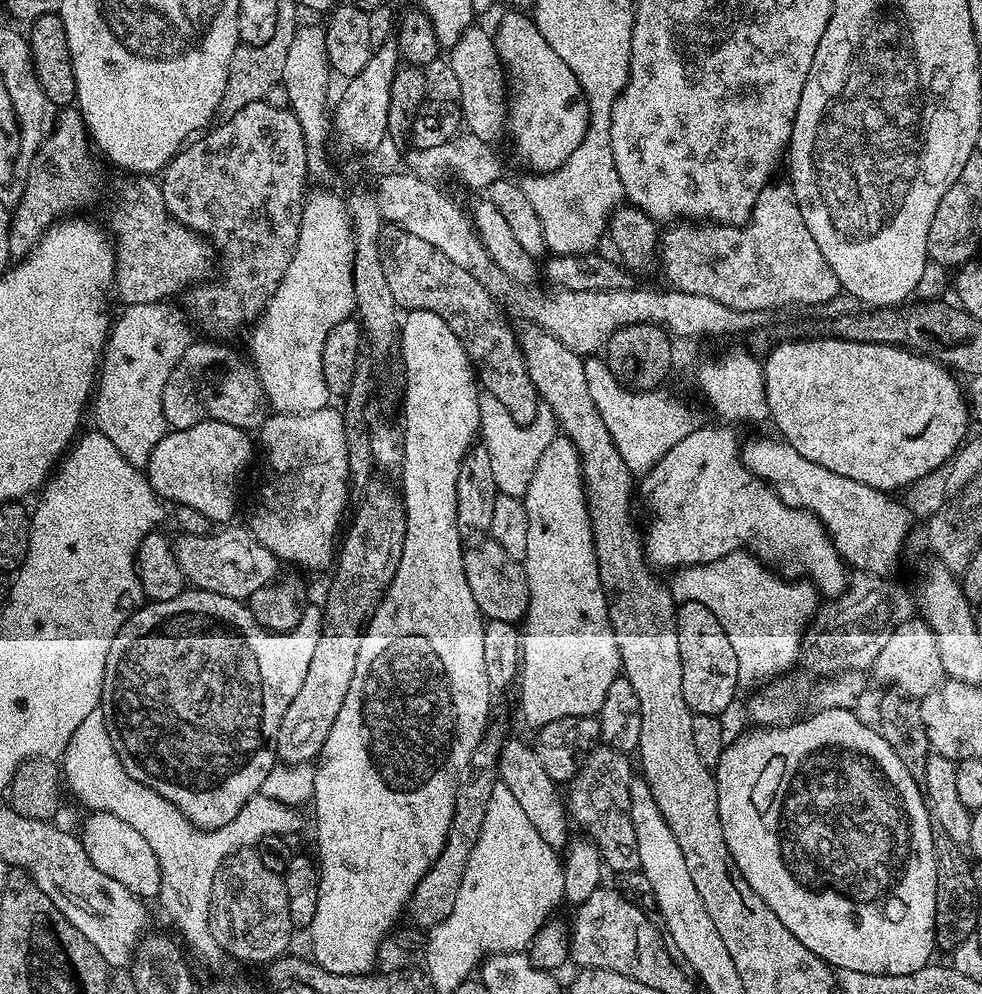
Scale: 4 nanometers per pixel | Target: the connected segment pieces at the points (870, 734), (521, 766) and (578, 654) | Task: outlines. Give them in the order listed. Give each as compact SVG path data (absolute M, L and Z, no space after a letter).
M816 710L816 713L812 716L812 720L797 719L795 723L789 722L783 726L760 726L755 729L756 736L754 733L748 732L741 738L740 744L729 743L727 747L725 747L722 758L718 761L714 769L716 789L718 790L718 814L721 817L722 834L726 838L726 844L730 850L730 854L734 858L738 870L742 870L746 882L750 882L750 886L764 899L766 906L770 906L770 910L774 910L778 914L778 922L782 922L782 926L786 926L786 930L790 930L790 934L794 934L794 938L798 938L798 942L802 942L802 946L806 946L806 950L810 950L818 958L822 958L833 969L845 968L846 970L858 970L859 972L882 974L883 976L914 974L914 970L925 968L933 959L932 952L935 953L937 951L936 836L934 835L934 821L929 813L926 797L921 785L910 774L910 770L906 770L906 766L902 766L902 760L898 758L898 754L894 754L892 747L884 743L884 737L878 734L877 729L875 727L869 728L868 725L863 724L863 722L855 716L856 714L857 713L852 710Z
M505 739L500 754L499 783L504 784L506 790L510 790L510 794L514 794L530 826L534 826L534 830L542 834L542 842L557 850L567 849L570 843L570 835L568 836L570 813L566 807L565 797L558 785L550 778L550 774L546 774L546 769L542 766L531 743L523 744L520 740Z
M557 438L550 442L550 446L542 454L540 464L534 466L534 478L530 482L530 486L526 486L526 494L522 498L526 510L526 554L522 563L524 572L528 575L528 615L522 621L522 651L520 653L518 689L520 688L520 712L524 715L525 722L532 724L533 729L546 726L550 722L558 722L562 718L596 716L602 702L606 702L606 694L610 691L610 686L622 672L618 642L614 638L614 630L608 617L608 600L604 597L604 589L600 586L594 534L590 530L588 493L582 490L583 487L584 475L580 469L580 455L574 442L570 442L566 438Z

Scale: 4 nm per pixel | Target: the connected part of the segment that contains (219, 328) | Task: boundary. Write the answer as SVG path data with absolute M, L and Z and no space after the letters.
M267 99L250 102L250 106L242 106L242 110L238 110L238 114L234 114L234 118L209 127L203 135L193 139L191 143L181 148L175 158L168 163L167 168L163 169L158 183L162 190L162 198L168 207L169 216L173 216L179 224L185 224L190 231L196 232L204 237L218 253L219 259L220 256L224 259L224 265L222 265L221 268L219 265L218 268L218 272L224 275L221 280L213 279L211 282L201 283L199 286L193 287L191 291L187 293L187 296L189 295L189 309L187 308L187 311L189 313L192 311L193 314L196 315L196 320L200 323L201 330L208 335L205 337L228 338L224 336L232 336L239 328L245 327L244 329L247 329L259 320L260 315L264 312L264 308L270 302L270 298L278 290L278 286L282 282L282 278L286 274L286 270L292 261L292 255L296 249L298 234L302 226L302 210L304 209L304 201L306 199L306 187L304 188L304 183L307 185L309 180L310 177L306 162L306 142L303 140L302 128L299 125L298 118L295 117L295 114L288 106L279 108L273 104L269 104Z

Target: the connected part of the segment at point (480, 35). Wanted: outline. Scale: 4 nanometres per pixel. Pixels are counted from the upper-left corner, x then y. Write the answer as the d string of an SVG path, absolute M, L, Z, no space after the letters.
M473 26L462 34L462 38L458 38L456 45L447 53L446 59L448 65L454 70L454 75L458 77L458 90L460 91L460 113L463 125L469 132L476 134L482 140L495 143L496 138L505 133L507 127L507 97L506 97L506 77L504 68L498 58L498 50L496 42L491 31L488 32L479 26Z

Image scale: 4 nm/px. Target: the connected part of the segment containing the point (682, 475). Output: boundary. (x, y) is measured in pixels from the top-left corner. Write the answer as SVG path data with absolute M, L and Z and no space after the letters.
M697 426L639 481L639 495L641 492L652 507L653 520L642 532L644 555L649 565L656 570L679 570L691 564L720 560L731 552L747 550L769 565L784 564L786 571L796 572L788 574L807 578L815 584L817 593L824 595L825 592L825 597L841 596L850 583L850 572L832 545L823 522L814 514L783 504L774 489L748 471L740 459L741 441L736 441L735 434L728 429L731 427L720 427L724 428Z

